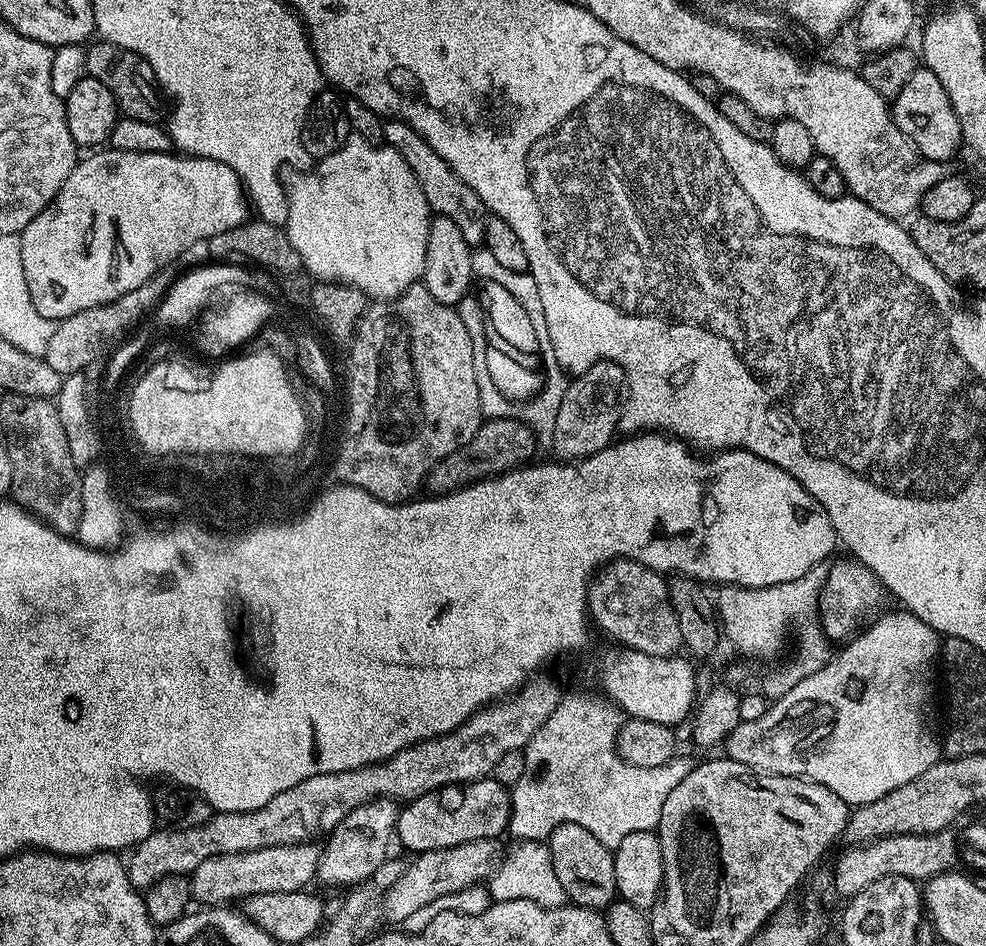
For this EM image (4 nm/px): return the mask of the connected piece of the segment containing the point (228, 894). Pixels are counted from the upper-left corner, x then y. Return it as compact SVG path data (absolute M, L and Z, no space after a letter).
M312 842L283 844L262 850L218 854L206 858L202 866L198 866L190 873L192 899L200 906L224 906L232 902L228 900L239 901L254 894L299 892L307 889L308 883L317 879L316 867L320 861L321 849L315 848L314 845Z

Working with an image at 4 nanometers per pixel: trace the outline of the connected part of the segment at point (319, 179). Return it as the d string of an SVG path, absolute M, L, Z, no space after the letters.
M349 135L341 148L334 150L334 154L319 157L313 167L307 170L296 170L291 173L293 176L286 180L286 195L288 197L288 222L286 231L290 238L290 246L298 250L303 271L309 272L320 282L331 282L334 284L347 284L349 288L362 290L365 296L376 302L387 302L401 296L411 284L417 283L423 277L424 263L426 262L426 238L432 225L433 213L426 202L426 194L422 194L422 186L418 186L414 178L414 170L406 166L404 159L387 146L377 146L366 142L361 136Z

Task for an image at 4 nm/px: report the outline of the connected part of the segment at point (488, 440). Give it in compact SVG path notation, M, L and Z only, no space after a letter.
M485 419L480 425L478 434L466 442L454 454L442 458L428 472L426 488L432 494L447 494L457 488L466 488L477 480L486 480L494 476L502 476L521 466L527 465L533 459L538 448L537 435L528 425L514 419Z

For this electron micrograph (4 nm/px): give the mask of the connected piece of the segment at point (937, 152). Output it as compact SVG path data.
M920 66L914 74L910 74L910 82L906 82L906 86L902 86L900 93L891 101L890 111L898 130L902 130L904 137L928 160L948 162L962 148L958 114L954 114L954 106L942 82L934 78L929 68Z

